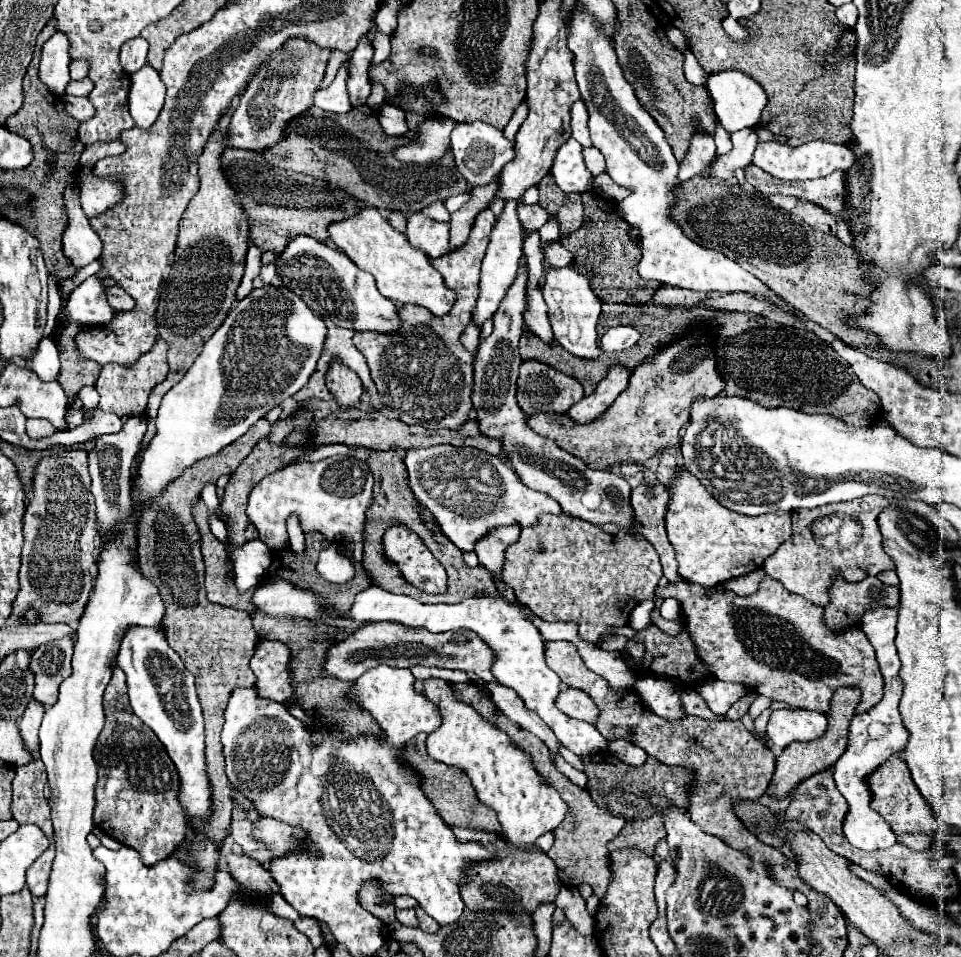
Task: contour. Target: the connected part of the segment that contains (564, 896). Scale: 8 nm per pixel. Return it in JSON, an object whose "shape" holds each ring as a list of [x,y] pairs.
{"shape":[[[561,887],[555,905],[565,911],[565,917],[573,923],[575,929],[581,931],[581,935],[593,935],[593,917],[587,911],[585,899],[579,895],[577,887]]]}

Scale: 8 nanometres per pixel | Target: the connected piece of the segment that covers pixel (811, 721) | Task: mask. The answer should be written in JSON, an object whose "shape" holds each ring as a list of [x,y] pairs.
{"shape":[[[779,709],[773,711],[767,735],[771,739],[771,751],[783,751],[793,741],[811,741],[823,735],[827,729],[827,719],[823,713],[805,709]]]}

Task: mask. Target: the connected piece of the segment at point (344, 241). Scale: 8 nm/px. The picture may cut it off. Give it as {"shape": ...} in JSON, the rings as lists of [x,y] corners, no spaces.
{"shape":[[[375,207],[363,209],[353,219],[329,225],[329,235],[339,251],[343,251],[359,269],[375,277],[381,295],[395,303],[413,303],[425,307],[435,317],[449,315],[453,303],[457,301],[457,293],[453,289],[447,289],[441,273],[433,269],[427,253],[411,247],[407,237],[395,231]]]}

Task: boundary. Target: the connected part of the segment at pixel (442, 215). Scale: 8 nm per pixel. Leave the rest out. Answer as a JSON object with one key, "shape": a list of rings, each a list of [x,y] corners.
{"shape":[[[437,201],[437,203],[433,203],[431,207],[423,209],[423,213],[425,213],[427,217],[431,217],[431,219],[437,219],[437,221],[449,221],[449,219],[451,219],[451,217],[449,217],[449,211],[445,209],[445,205],[443,205],[441,201]]]}

